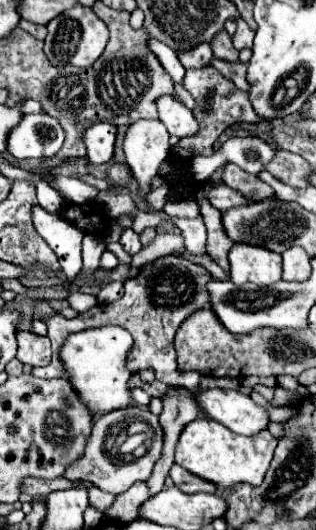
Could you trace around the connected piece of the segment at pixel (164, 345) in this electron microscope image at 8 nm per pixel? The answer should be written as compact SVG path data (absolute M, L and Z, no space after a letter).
M180 254L160 256L158 260L146 264L138 276L128 278L124 282L124 296L118 298L116 302L98 304L94 310L78 314L72 319L62 318L60 314L48 318L46 326L48 326L48 338L52 342L52 352L60 354L60 346L72 332L82 332L88 328L102 328L102 326L122 326L134 338L134 344L126 358L126 366L132 368L132 372L152 368L160 382L168 386L184 386L190 391L195 391L202 375L196 371L185 374L178 372L172 340L178 326L190 314L210 304L210 292L206 288L208 282L212 282L212 274L204 266L190 262Z

